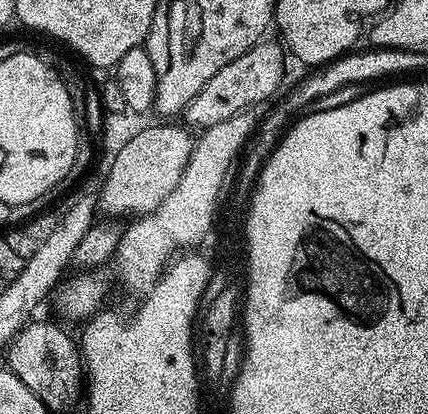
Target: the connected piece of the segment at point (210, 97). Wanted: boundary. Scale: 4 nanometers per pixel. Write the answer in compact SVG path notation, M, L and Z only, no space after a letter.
M269 40L258 41L243 55L239 55L239 59L231 59L227 67L222 67L216 75L211 75L210 81L203 83L203 91L199 91L199 95L195 95L195 99L191 99L191 103L187 103L183 110L183 121L186 126L204 131L215 127L215 123L223 123L223 119L231 119L231 115L252 110L252 105L261 105L268 97L278 96L282 88L281 80L285 77L287 53L280 44L277 46Z

